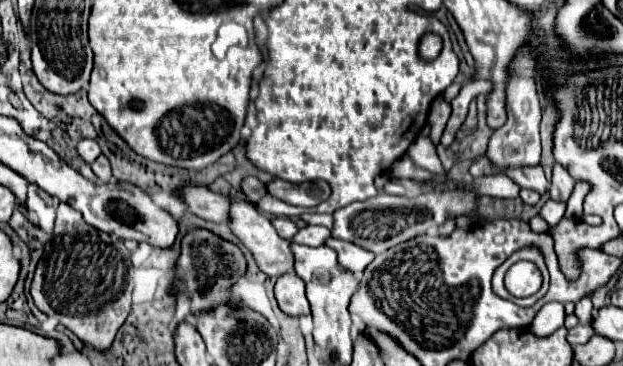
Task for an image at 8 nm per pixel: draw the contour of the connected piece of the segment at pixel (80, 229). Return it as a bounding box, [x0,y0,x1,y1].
[31,204,133,350]

